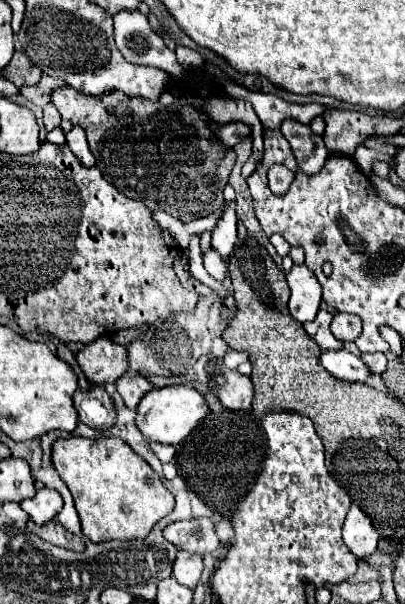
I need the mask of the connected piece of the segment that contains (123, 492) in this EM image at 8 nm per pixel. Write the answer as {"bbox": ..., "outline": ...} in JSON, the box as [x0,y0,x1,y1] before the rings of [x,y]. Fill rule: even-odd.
{"bbox":[53,438,175,542],"outline":[[[61,438],[53,444],[53,466],[59,472],[61,480],[67,484],[67,488],[73,494],[75,508],[81,518],[83,534],[91,542],[103,542],[103,540],[131,540],[131,538],[145,538],[155,524],[171,514],[175,508],[173,494],[163,486],[155,470],[123,440],[119,438]]]}

